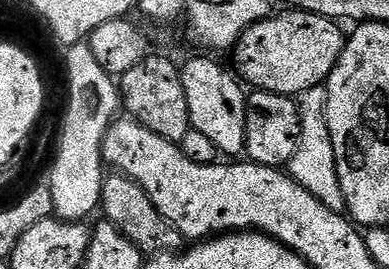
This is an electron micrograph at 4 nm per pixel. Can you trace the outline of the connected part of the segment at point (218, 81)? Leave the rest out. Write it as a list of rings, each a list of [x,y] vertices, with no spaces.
[[[193,58],[183,66],[181,83],[189,99],[189,124],[215,144],[222,154],[237,156],[245,148],[245,99],[242,83],[217,62],[209,58]]]

